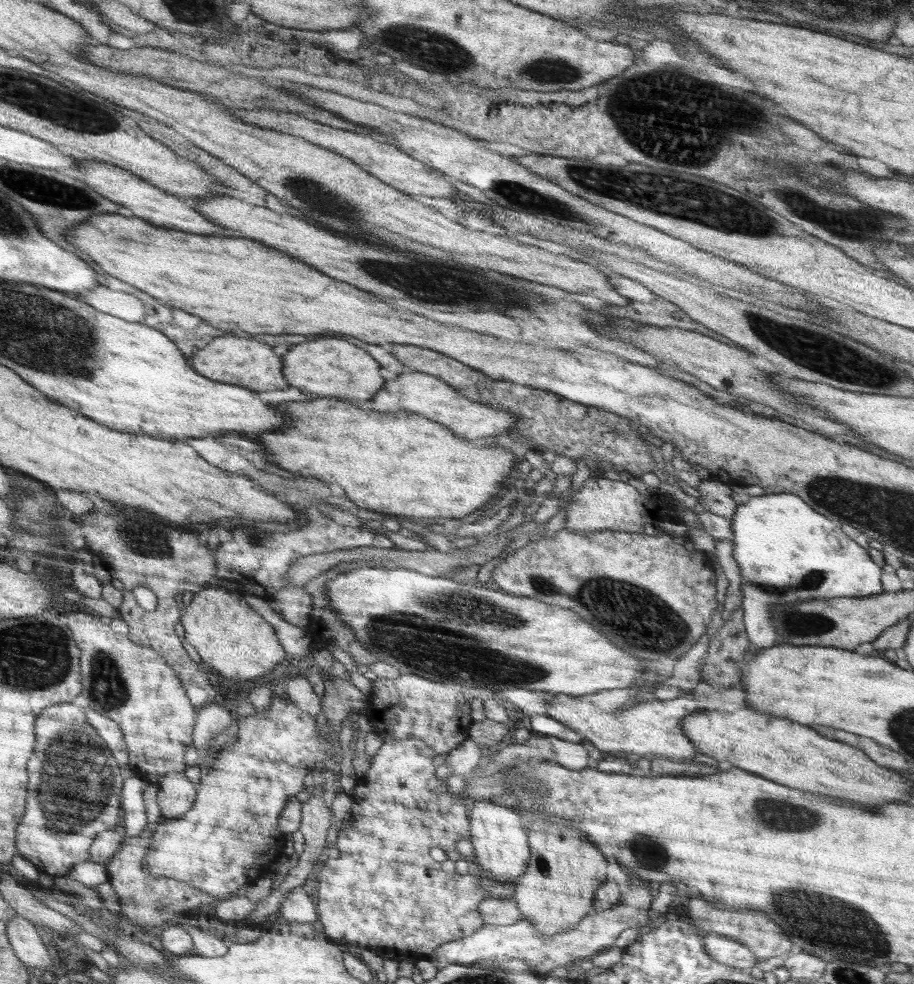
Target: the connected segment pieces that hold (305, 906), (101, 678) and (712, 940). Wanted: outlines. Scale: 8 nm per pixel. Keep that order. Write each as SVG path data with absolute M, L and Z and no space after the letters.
M301 886L293 888L286 895L279 911L286 922L317 924L318 926L321 924L315 895L308 895Z
M88 613L71 614L68 616L67 625L74 633L76 645L83 652L84 696L88 696L92 710L120 724L132 772L157 785L168 772L184 772L187 769L184 764L184 752L192 742L196 710L175 669L154 649L135 644L134 641L130 642L126 635L112 632L110 626L94 620Z
M707 933L704 935L703 945L708 956L720 964L734 968L752 968L759 962L747 946L724 935Z

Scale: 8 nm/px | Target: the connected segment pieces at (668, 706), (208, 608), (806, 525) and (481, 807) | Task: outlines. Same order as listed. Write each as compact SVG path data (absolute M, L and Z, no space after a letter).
M548 692L545 695L552 697L551 702L545 706L547 714L560 720L562 724L574 728L576 732L584 734L598 750L604 750L604 752L626 750L626 752L634 752L634 754L640 754L646 758L656 755L678 762L684 762L699 752L681 727L681 722L689 714L702 709L694 698L678 697L672 700L656 699L656 702L650 702L650 704L626 704L626 706L608 713L585 701L560 702L558 700L562 696L560 693Z
M225 580L214 587L208 586L194 594L179 622L184 626L185 644L212 674L219 673L235 682L256 681L272 670L274 664L282 662L287 650L282 650L274 625L256 613L239 594Z
M788 492L744 497L744 501L736 508L736 514L734 514L731 520L732 533L734 536L734 538L732 538L732 558L736 560L738 568L740 569L740 579L742 578L742 582L744 582L746 586L760 584L768 594L774 594L774 590L776 590L776 596L774 596L774 598L776 598L776 602L780 602L780 604L784 604L784 602L798 602L798 600L812 600L812 598L842 598L846 596L850 598L869 597L870 595L877 595L884 591L882 589L882 583L880 583L881 568L870 559L868 552L842 531L841 524L815 512L815 510L808 507L808 504L804 504L804 501L795 494Z
M486 800L474 802L471 812L471 843L473 844L473 861L480 865L489 877L499 884L515 883L527 871L528 838L520 824L520 818L506 806L498 806Z

